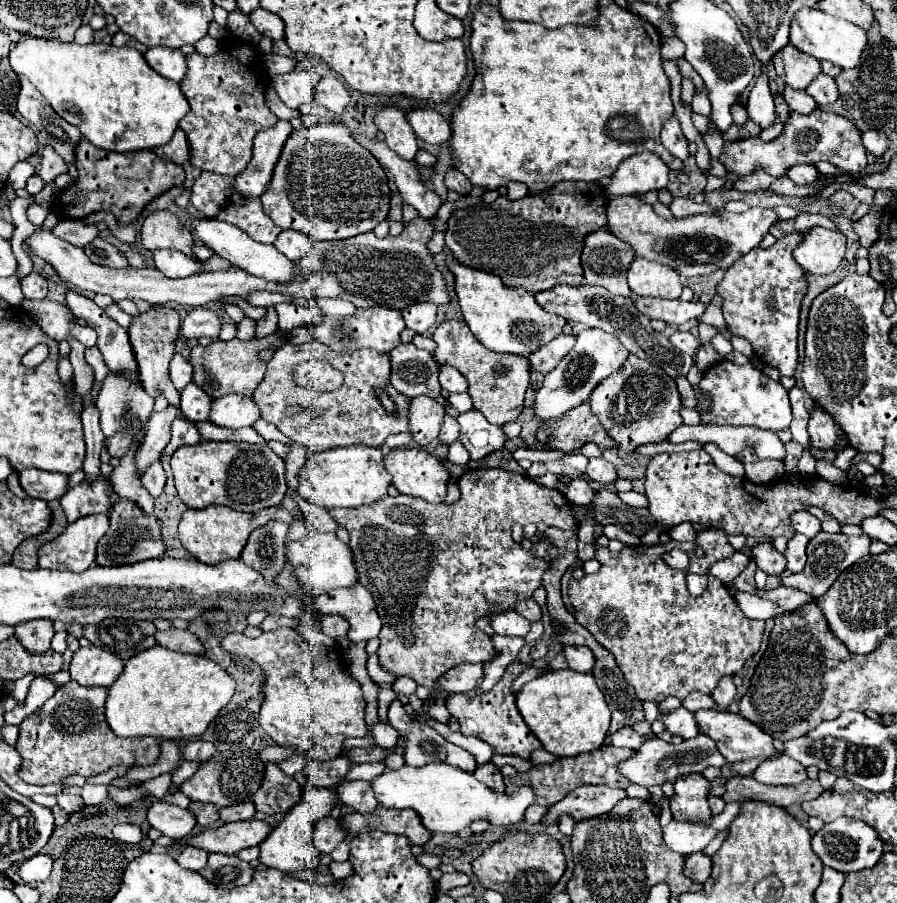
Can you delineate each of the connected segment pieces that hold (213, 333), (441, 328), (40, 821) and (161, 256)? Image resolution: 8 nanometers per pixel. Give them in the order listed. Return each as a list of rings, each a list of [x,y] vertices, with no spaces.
[[[195,308],[193,312],[187,314],[187,320],[183,320],[181,328],[179,328],[179,338],[201,338],[201,336],[209,336],[209,338],[217,338],[221,330],[221,322],[217,318],[215,312],[207,310],[207,308]]]
[[[445,320],[433,332],[433,340],[437,342],[435,358],[439,362],[447,362],[457,368],[469,382],[469,396],[473,400],[473,408],[479,410],[487,422],[491,424],[507,424],[513,422],[523,410],[525,390],[529,386],[529,360],[517,354],[499,354],[491,352],[473,338],[469,326],[465,322]]]
[[[21,798],[21,800],[25,802],[23,806],[29,806],[29,808],[33,810],[33,812],[30,811],[30,813],[35,816],[35,830],[37,830],[37,836],[35,836],[30,848],[23,848],[23,850],[17,854],[19,860],[27,860],[27,858],[31,858],[31,856],[35,856],[35,854],[47,844],[47,840],[51,838],[51,832],[53,832],[53,814],[51,814],[49,808],[31,802],[31,800],[27,800],[27,798]]]
[[[155,250],[153,262],[169,278],[185,278],[203,272],[203,262],[199,258],[179,250]]]

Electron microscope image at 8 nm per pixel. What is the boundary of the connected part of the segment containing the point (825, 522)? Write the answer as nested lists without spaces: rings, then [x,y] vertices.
[[[813,508],[813,510],[809,510],[809,512],[821,520],[821,526],[823,526],[825,532],[829,532],[829,534],[839,534],[839,532],[841,532],[841,524],[839,524],[837,518],[833,518],[831,514],[825,514],[823,510],[817,510],[817,508]]]

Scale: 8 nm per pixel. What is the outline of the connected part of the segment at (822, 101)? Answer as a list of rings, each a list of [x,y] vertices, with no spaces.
[[[819,74],[807,88],[807,94],[815,98],[817,106],[827,106],[827,104],[833,104],[837,100],[837,84],[835,84],[835,78],[827,76],[827,74]]]

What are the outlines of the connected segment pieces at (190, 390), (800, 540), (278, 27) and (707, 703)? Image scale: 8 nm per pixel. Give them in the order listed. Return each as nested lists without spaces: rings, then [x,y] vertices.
[[[191,382],[181,392],[179,408],[181,408],[181,414],[191,422],[201,422],[201,420],[209,420],[211,402],[213,398],[209,398],[209,394],[205,394],[195,382]]]
[[[795,534],[795,536],[789,540],[785,558],[787,558],[787,568],[789,568],[791,572],[801,572],[801,570],[803,570],[803,566],[805,566],[805,548],[807,548],[807,542],[809,542],[809,538],[805,538],[803,534]]]
[[[257,8],[249,14],[249,20],[263,36],[267,36],[271,40],[281,40],[283,38],[283,22],[275,14],[271,14],[263,8]]]
[[[701,692],[689,694],[689,696],[683,700],[683,706],[685,706],[687,710],[691,710],[691,712],[701,710],[701,708],[717,708],[717,704],[713,702],[713,698],[707,696],[707,694],[701,694]]]

